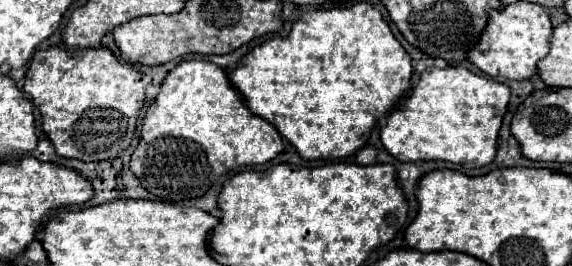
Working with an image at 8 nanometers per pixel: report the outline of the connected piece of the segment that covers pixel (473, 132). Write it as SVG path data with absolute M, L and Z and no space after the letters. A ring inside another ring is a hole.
M447 66L443 70L439 68L427 68L419 82L409 90L409 94L403 98L403 102L387 116L387 124L381 128L381 142L385 146L385 150L395 156L399 162L417 162L417 160L447 160L447 162L453 162L453 164L461 164L465 168L481 168L481 166L487 166L493 162L495 158L495 152L497 152L497 134L499 134L499 128L501 128L501 122L503 122L503 116L507 112L507 104L509 104L509 98L511 98L511 90L505 86L505 84L499 84L495 80L489 80L489 78L483 78L483 76L477 76L473 72L469 72L465 66Z

